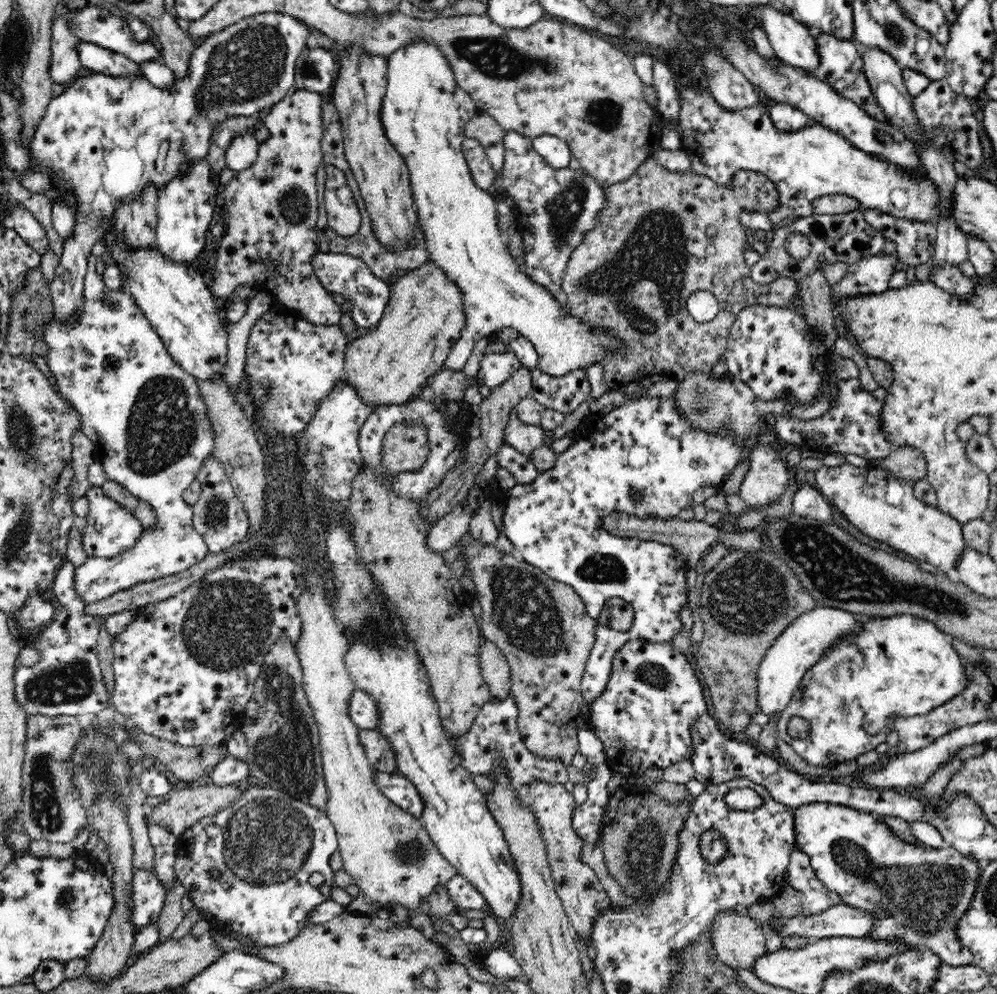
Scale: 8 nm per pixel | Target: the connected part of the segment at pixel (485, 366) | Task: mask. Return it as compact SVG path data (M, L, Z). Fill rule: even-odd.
M513 353L485 354L476 379L492 390L506 382L518 368L521 368L521 363Z

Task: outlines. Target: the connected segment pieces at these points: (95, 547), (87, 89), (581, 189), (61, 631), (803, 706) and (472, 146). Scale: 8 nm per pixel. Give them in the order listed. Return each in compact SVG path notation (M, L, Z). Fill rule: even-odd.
M90 486L84 496L89 502L87 527L82 535L82 544L89 557L114 558L124 550L130 550L140 540L143 526L129 510L120 506L116 501L106 497L100 486Z
M260 13L255 14L252 17L241 19L236 24L223 28L216 33L211 33L206 40L203 40L200 46L196 47L190 55L188 74L184 78L176 79L171 89L160 89L160 87L154 86L146 77L142 75L128 75L116 76L116 75L103 75L102 73L92 73L85 77L76 77L73 80L73 84L64 90L63 93L58 96L52 97L52 100L48 103L44 118L40 120L38 128L34 133L33 140L29 144L31 148L31 167L20 177L17 178L24 188L27 188L34 194L45 194L47 198L53 201L60 200L62 194L69 192L69 200L75 204L75 220L76 226L74 228L74 234L68 237L68 240L64 242L64 252L62 252L62 258L60 258L60 264L56 267L54 274L54 280L49 286L49 292L54 305L54 321L60 323L73 323L77 316L81 313L81 302L84 298L84 280L86 276L86 268L88 265L88 258L91 254L93 246L102 241L107 236L105 232L105 223L110 225L113 223L113 217L116 213L116 208L122 204L122 202L130 202L132 198L138 192L142 192L146 186L153 186L156 190L164 188L166 184L170 184L170 180L174 180L176 176L182 178L184 174L188 174L188 166L200 158L205 158L208 154L208 148L210 148L210 136L212 136L212 130L214 126L218 126L220 122L224 122L226 118L232 118L232 116L252 116L263 115L267 110L271 109L274 104L279 100L282 100L284 96L290 94L292 86L295 84L294 80L294 68L295 63L302 54L304 46L309 45L312 42L312 36L310 36L312 29L308 27L304 22L289 16L284 13Z
M507 131L502 143L505 157L501 182L515 204L515 227L525 247L522 267L527 276L539 286L544 286L558 303L566 306L567 295L561 286L564 270L585 235L601 224L599 215L606 204L606 190L582 167L574 170L550 166L533 148L530 137Z
M70 562L62 564L56 572L53 592L63 609L54 616L35 645L31 645L41 654L39 663L31 667L18 664L14 670L15 696L28 716L42 714L65 719L83 714L98 715L111 703L97 657L99 621L84 613L85 604L74 590L74 575L75 567Z
M899 614L888 618L860 617L860 621L861 629L857 633L850 633L839 638L828 649L828 652L825 652L820 657L820 660L810 666L806 671L806 674L803 674L802 680L793 694L789 706L781 713L780 720L778 720L778 738L790 745L790 747L795 750L795 753L799 754L799 756L809 765L832 769L839 763L855 760L861 754L870 752L870 750L875 750L875 748L882 744L882 742L886 741L887 736L894 729L895 718L908 718L930 714L930 712L938 708L938 706L942 706L946 704L948 700L954 698L954 696L958 696L958 694L961 693L961 690L968 684L963 664L958 657L958 653L956 653L956 650L950 643L950 636L945 632L942 632L934 623L909 614ZM793 716L804 718L804 720L807 720L810 723L810 735L806 740L792 738L792 736L788 735L787 724Z
M465 137L462 142L462 152L476 186L484 190L490 188L494 184L496 172L488 160L485 147L479 143L479 140Z

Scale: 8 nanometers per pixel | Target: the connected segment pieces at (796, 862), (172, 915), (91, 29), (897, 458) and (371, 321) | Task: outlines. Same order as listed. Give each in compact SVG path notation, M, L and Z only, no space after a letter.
M798 847L791 852L787 868L788 886L803 894L801 914L820 914L831 906L840 904L840 895L830 889L815 875L810 859Z
M176 878L175 883L167 890L164 908L160 913L158 923L158 933L160 938L166 940L182 920L185 912L182 910L181 900L187 894L184 885Z
M86 6L73 11L72 18L70 18L70 30L80 40L120 53L138 64L154 59L163 60L161 52L158 52L152 43L147 40L145 42L134 40L128 19L118 18L111 11L100 6Z
M913 446L892 448L886 458L870 464L889 470L894 476L913 484L924 477L929 477L923 452Z
M319 253L313 257L314 273L318 276L322 286L330 293L341 294L344 299L351 300L351 319L361 329L374 327L380 322L386 305L389 303L392 288L368 268L360 258L353 258L350 254Z

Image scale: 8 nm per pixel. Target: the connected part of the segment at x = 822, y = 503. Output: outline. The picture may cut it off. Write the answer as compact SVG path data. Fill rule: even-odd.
M802 483L794 494L792 512L802 517L814 518L824 522L833 522L832 506L816 490L812 483Z

